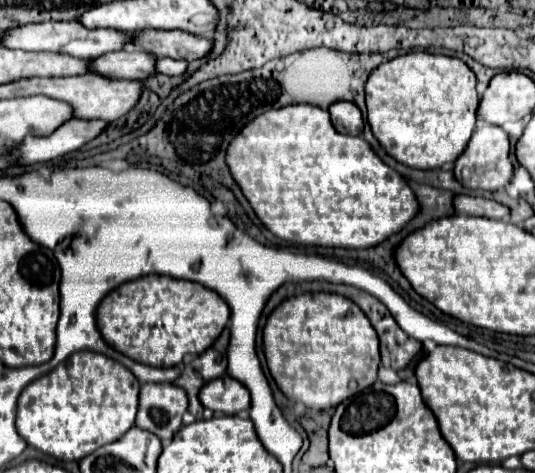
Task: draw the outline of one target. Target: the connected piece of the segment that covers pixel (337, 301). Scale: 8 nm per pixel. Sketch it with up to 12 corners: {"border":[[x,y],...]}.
{"border":[[340,294],[266,320],[278,388],[334,408],[368,388],[380,340]]}

